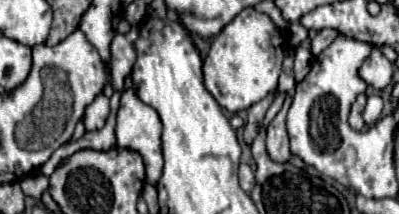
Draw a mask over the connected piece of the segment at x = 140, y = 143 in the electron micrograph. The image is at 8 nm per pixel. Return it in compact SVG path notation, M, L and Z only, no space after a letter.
M128 89L122 95L120 109L116 115L116 139L118 147L132 149L142 155L144 167L146 167L146 183L154 185L158 181L158 175L162 173L162 151L160 151L160 133L162 133L162 123L158 119L158 113L152 107L146 107L136 95L134 89Z

